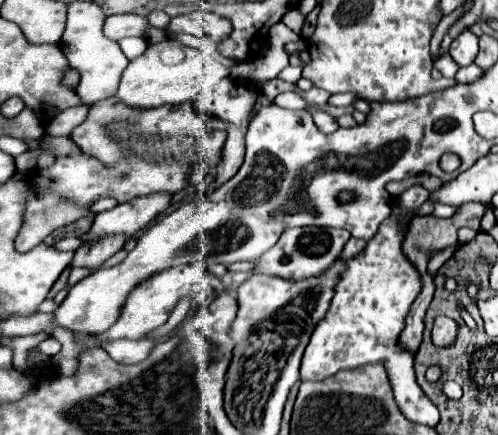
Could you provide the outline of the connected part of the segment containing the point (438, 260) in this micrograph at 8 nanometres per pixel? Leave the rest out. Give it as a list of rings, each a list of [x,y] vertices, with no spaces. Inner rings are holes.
[[[458,242],[456,246],[447,247],[443,249],[441,253],[431,258],[428,263],[428,271],[432,275],[436,276],[439,268],[441,268],[441,266],[454,254],[454,252],[460,245],[461,243]]]

